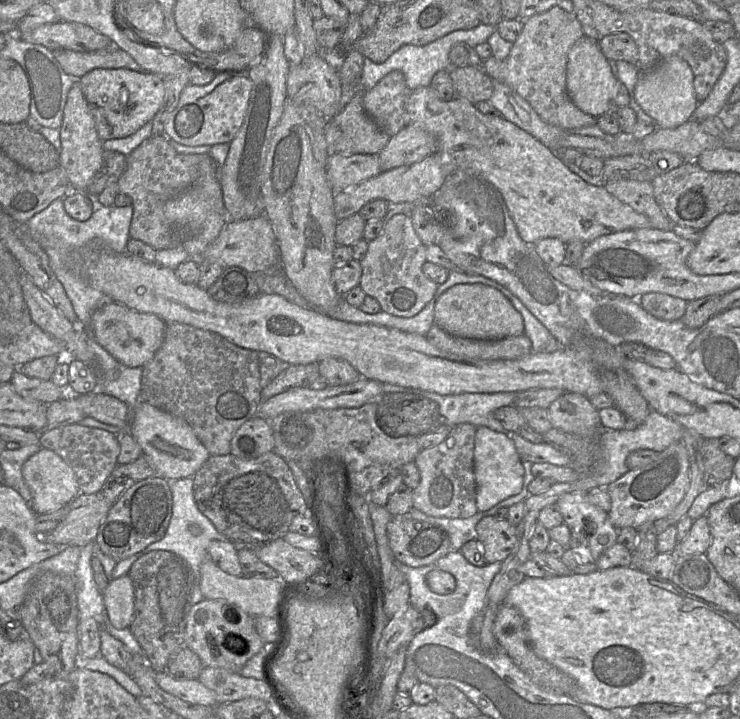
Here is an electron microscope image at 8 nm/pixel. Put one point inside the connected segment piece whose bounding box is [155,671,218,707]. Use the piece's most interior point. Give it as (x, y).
(194, 692)

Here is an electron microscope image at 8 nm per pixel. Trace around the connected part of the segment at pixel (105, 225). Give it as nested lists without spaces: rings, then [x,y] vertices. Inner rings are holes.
[[[64,198],[54,200],[48,207],[34,215],[27,223],[26,228],[31,237],[37,242],[37,237],[58,237],[65,244],[84,247],[93,240],[100,241],[115,252],[126,252],[126,245],[129,236],[129,229],[133,215],[131,205],[124,207],[117,206],[96,206],[91,217],[86,221],[78,221],[70,217],[64,208]]]

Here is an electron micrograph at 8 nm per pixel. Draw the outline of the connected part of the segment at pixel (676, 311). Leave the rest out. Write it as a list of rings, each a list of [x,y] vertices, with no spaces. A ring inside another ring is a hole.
[[[657,292],[646,293],[637,301],[649,314],[664,321],[681,320],[688,304],[680,298]]]

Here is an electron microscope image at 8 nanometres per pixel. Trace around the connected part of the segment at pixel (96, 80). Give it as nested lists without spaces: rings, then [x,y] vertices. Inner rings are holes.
[[[97,68],[82,76],[79,83],[93,112],[97,133],[102,141],[134,134],[153,120],[165,97],[163,78],[150,72]]]

